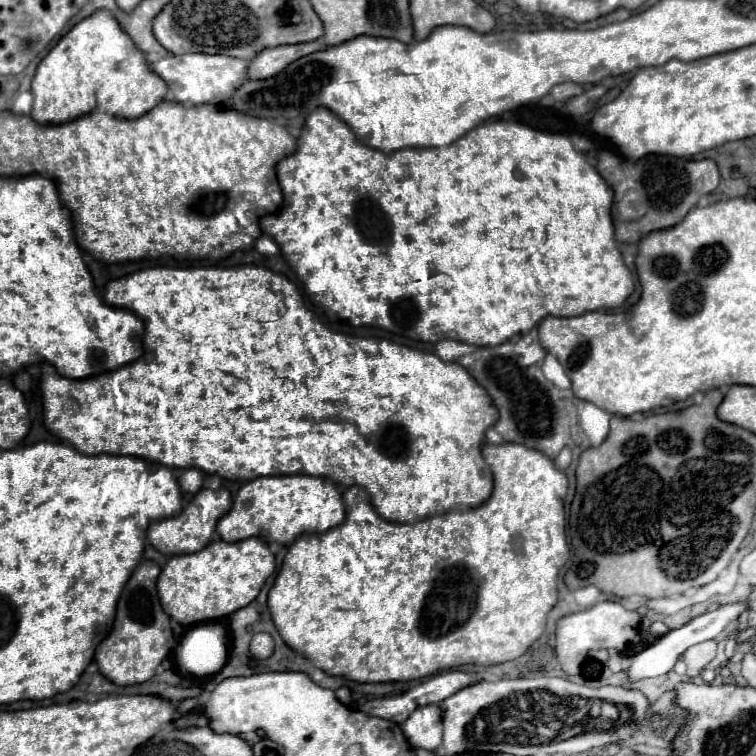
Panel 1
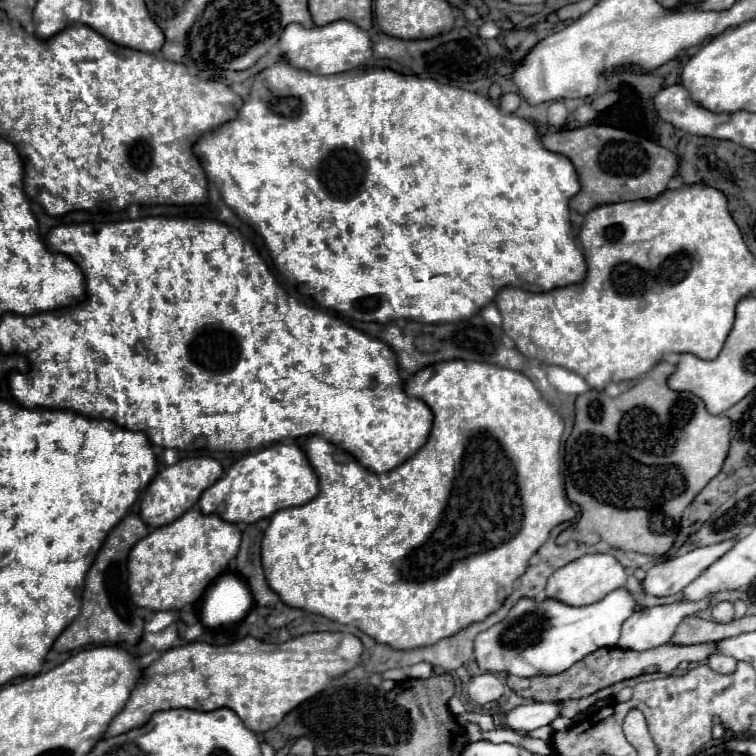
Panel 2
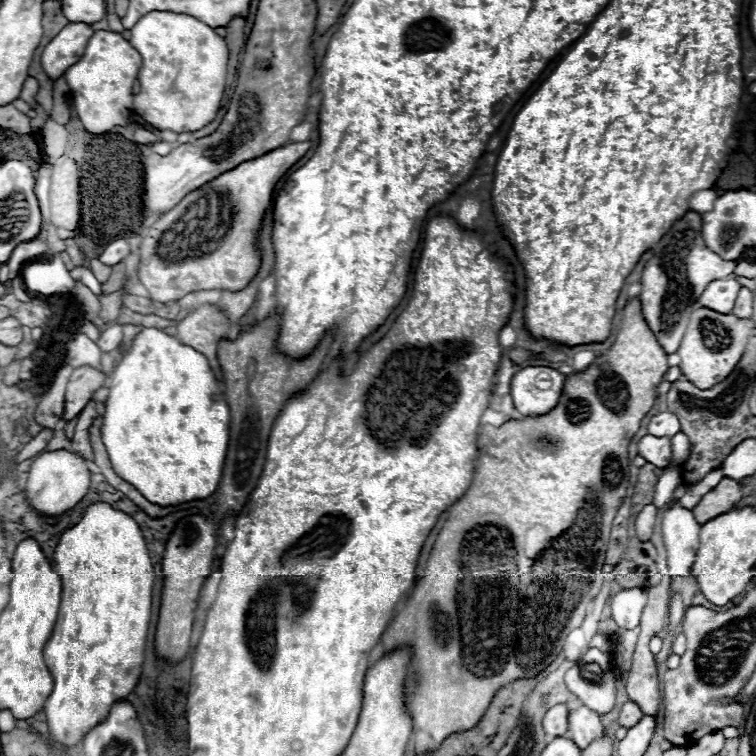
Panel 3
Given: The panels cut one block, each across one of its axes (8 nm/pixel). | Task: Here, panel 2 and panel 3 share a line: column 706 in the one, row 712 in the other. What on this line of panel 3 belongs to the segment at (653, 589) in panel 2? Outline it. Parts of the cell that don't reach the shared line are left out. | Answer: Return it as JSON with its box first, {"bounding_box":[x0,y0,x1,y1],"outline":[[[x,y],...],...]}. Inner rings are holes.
{"bounding_box":[542,704,568,738],"outline":[[[556,704],[556,706],[552,706],[552,708],[544,714],[542,726],[544,726],[546,736],[550,736],[550,738],[564,736],[564,732],[568,730],[568,706],[566,706],[566,704]]]}

